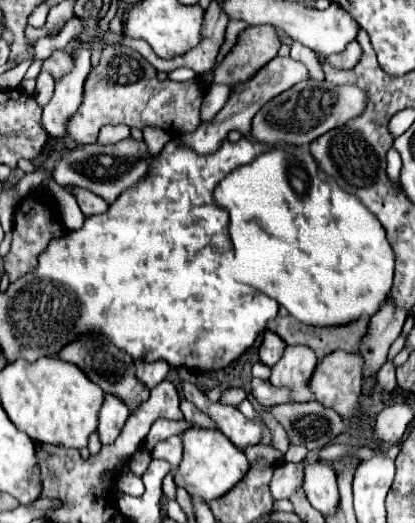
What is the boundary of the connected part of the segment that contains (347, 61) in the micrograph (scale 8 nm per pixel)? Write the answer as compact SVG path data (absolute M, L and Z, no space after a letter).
M351 42L347 46L347 52L327 56L327 64L331 64L333 68L339 68L339 70L347 70L347 68L353 68L359 62L359 56L361 56L359 44L357 42Z

